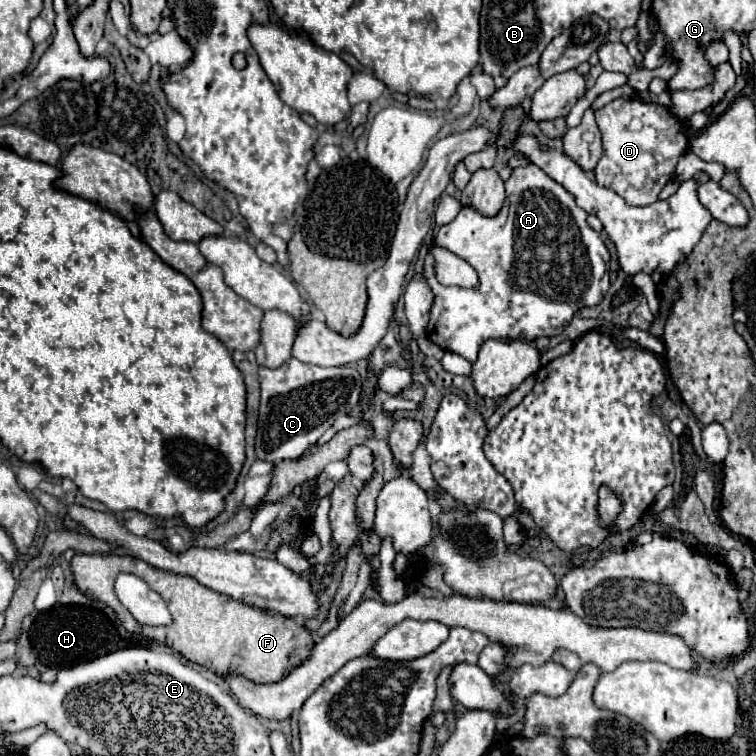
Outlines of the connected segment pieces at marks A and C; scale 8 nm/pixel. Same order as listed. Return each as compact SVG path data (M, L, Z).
M527 165L527 167L517 167L513 169L513 175L505 181L505 189L507 189L507 197L505 197L505 203L501 207L501 211L495 215L495 217L485 217L481 215L477 209L473 207L463 207L459 211L459 215L449 223L449 225L443 225L435 237L435 243L453 251L455 255L459 255L461 259L465 259L479 275L479 285L473 287L473 289L463 289L463 287L445 287L441 285L437 279L435 279L435 271L433 271L433 255L427 255L425 257L425 265L423 265L423 275L435 295L435 303L433 303L433 309L431 309L431 319L429 319L429 325L427 325L427 337L437 343L441 349L445 351L453 351L461 357L467 357L467 361L475 361L477 359L477 353L481 349L481 345L487 341L487 339L527 339L527 341L533 341L541 335L547 335L547 337L553 337L553 335L559 335L573 319L573 315L581 309L581 307L587 307L587 305L599 305L601 299L603 299L603 291L601 291L601 277L605 275L607 271L607 261L609 261L609 251L605 247L605 243L601 241L599 233L593 231L589 225L587 225L587 213L583 209L579 209L575 205L575 199L571 197L571 193L567 193L559 183L555 183L547 173L543 173L537 165Z
M291 357L277 369L259 367L261 383L261 407L259 407L259 429L255 439L257 459L283 461L299 459L309 447L313 447L327 427L333 425L339 411L351 411L361 393L363 379L351 365L343 367L319 367L313 365L313 387L311 387L311 365Z

